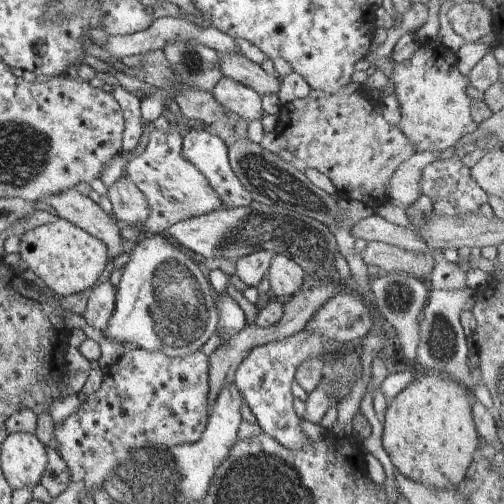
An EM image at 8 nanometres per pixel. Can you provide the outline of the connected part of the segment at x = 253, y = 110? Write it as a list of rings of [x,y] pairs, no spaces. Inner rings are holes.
[[[222,75],[211,93],[230,112],[238,114],[247,123],[261,119],[264,114],[261,96],[253,88],[237,83],[233,78]]]

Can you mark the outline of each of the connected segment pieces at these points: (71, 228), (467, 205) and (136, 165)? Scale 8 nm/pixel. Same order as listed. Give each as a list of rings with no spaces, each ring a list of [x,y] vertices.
[[[56,218],[52,223],[26,230],[20,240],[20,258],[27,268],[60,296],[86,294],[108,264],[109,252],[104,242],[66,219]]]
[[[456,156],[443,161],[436,159],[433,163],[428,164],[423,172],[421,191],[431,198],[434,210],[439,212],[440,215],[463,215],[470,210],[476,210],[488,200],[489,195],[472,178],[471,169],[464,166],[460,158]]]
[[[171,128],[169,132],[162,132],[158,129],[152,130],[149,135],[146,149],[140,156],[130,160],[124,171],[134,184],[145,194],[150,214],[143,225],[144,234],[166,235],[167,230],[177,222],[188,220],[189,218],[205,215],[223,206],[219,194],[209,185],[206,177],[182,154],[183,136],[176,128]]]

